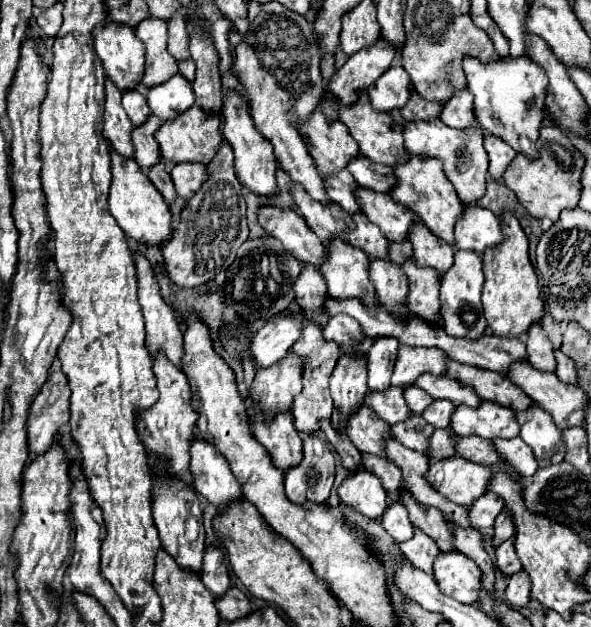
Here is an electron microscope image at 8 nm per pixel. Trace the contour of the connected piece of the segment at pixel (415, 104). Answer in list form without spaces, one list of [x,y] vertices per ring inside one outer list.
[[[414,89],[410,91],[410,99],[408,103],[400,109],[402,117],[406,121],[416,121],[416,119],[432,119],[432,117],[438,117],[442,111],[442,105],[438,101],[428,101],[428,99],[422,99]]]

